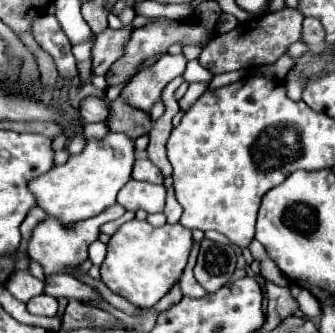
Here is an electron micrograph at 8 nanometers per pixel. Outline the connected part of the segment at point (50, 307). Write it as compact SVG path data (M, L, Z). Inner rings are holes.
M40 294L36 298L32 298L28 304L28 312L36 314L36 316L56 316L58 314L58 302L56 298L48 296L48 294Z

